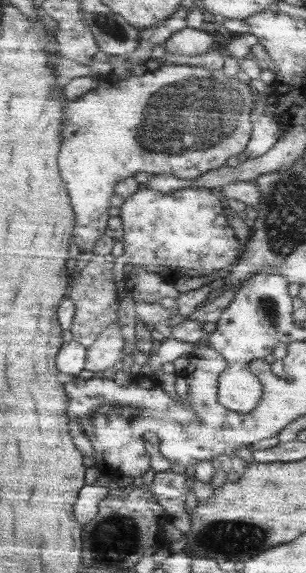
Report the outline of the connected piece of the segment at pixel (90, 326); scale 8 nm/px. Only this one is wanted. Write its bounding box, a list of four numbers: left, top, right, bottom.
[71,255,121,347]

